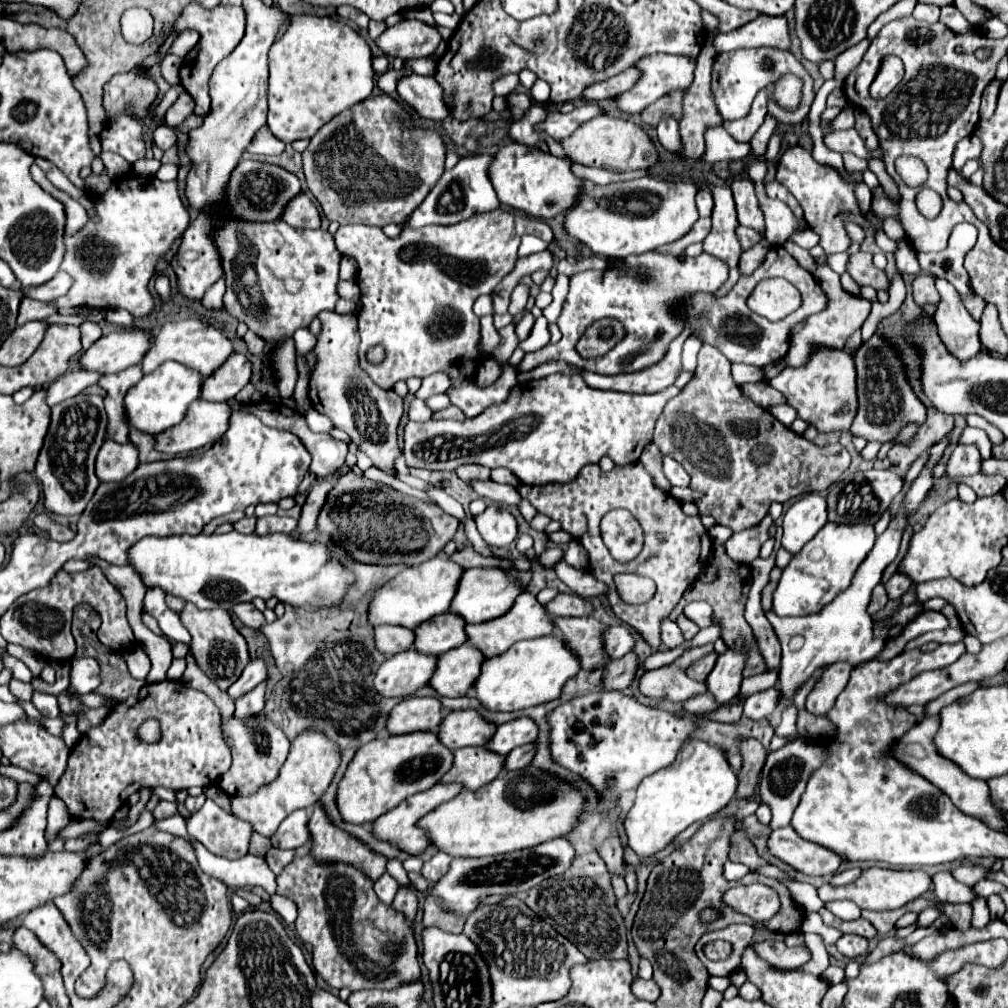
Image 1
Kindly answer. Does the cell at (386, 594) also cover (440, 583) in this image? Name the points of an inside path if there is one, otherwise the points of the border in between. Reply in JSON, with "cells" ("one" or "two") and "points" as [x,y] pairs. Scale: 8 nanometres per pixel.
{"cells":"one","points":[[414,589]]}

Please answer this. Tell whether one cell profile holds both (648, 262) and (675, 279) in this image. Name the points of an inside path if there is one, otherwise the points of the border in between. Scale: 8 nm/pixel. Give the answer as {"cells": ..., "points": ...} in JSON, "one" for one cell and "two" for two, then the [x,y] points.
{"cells":"one","points":[[662,279]]}

